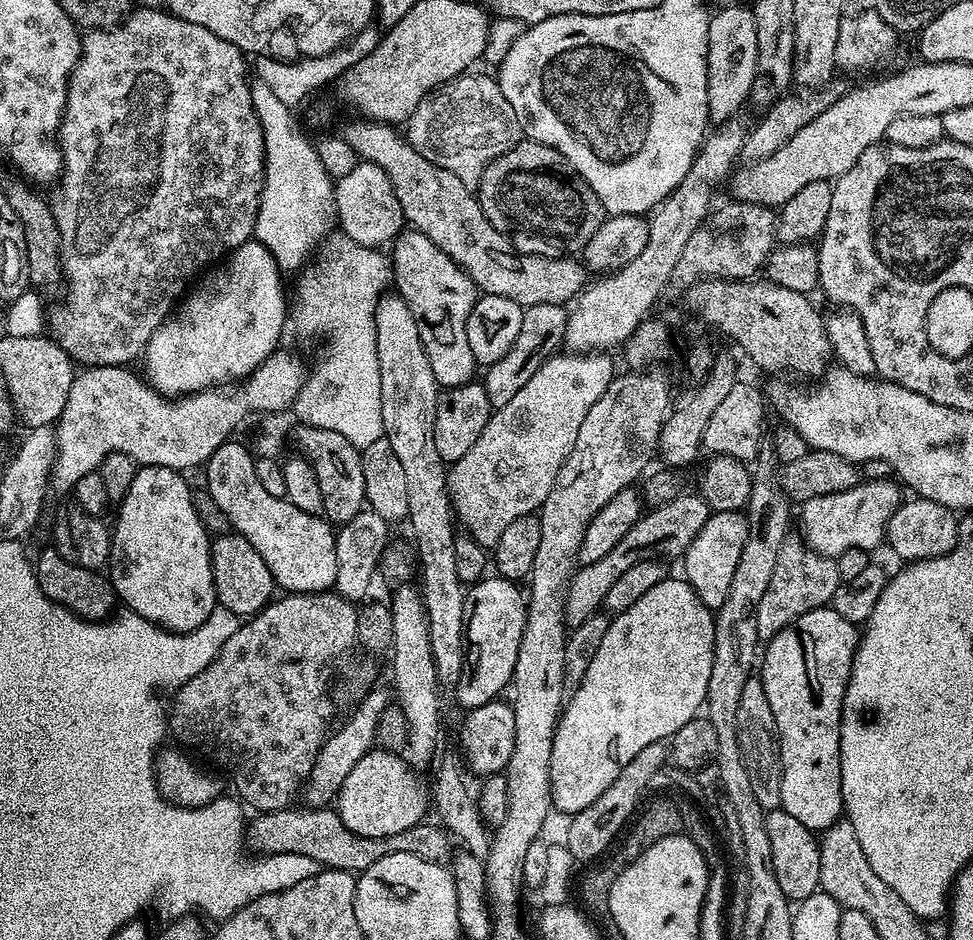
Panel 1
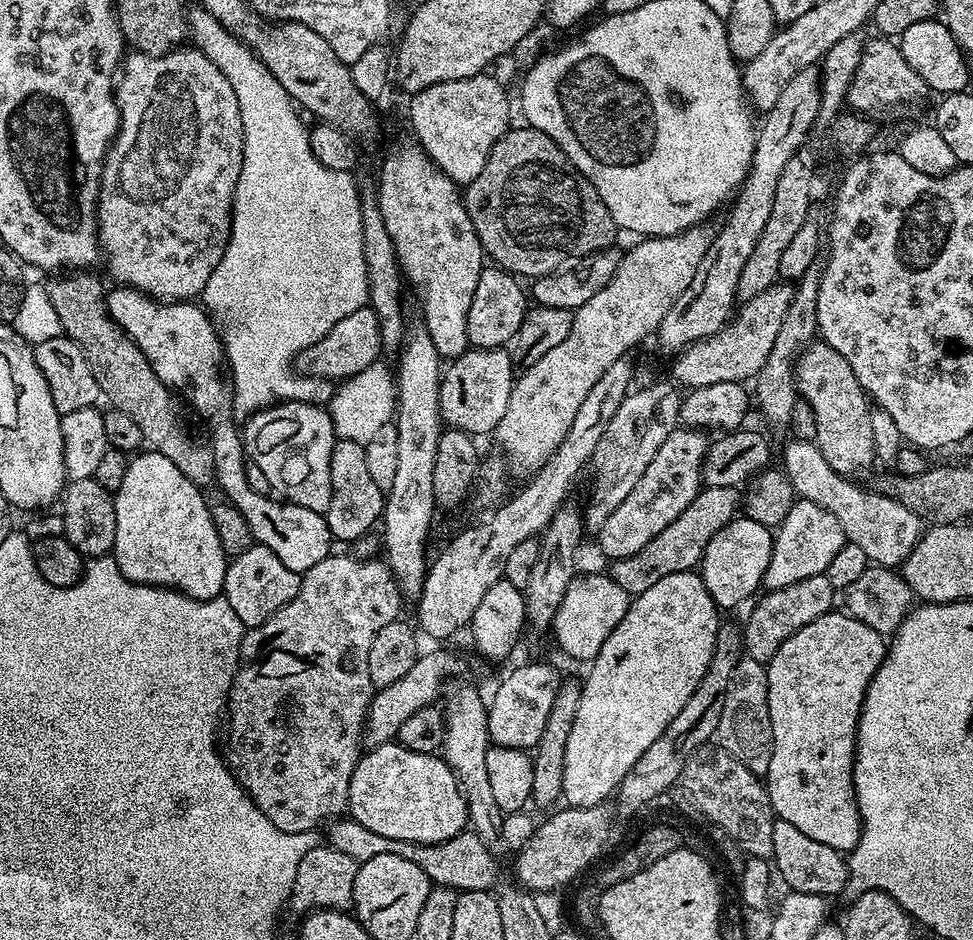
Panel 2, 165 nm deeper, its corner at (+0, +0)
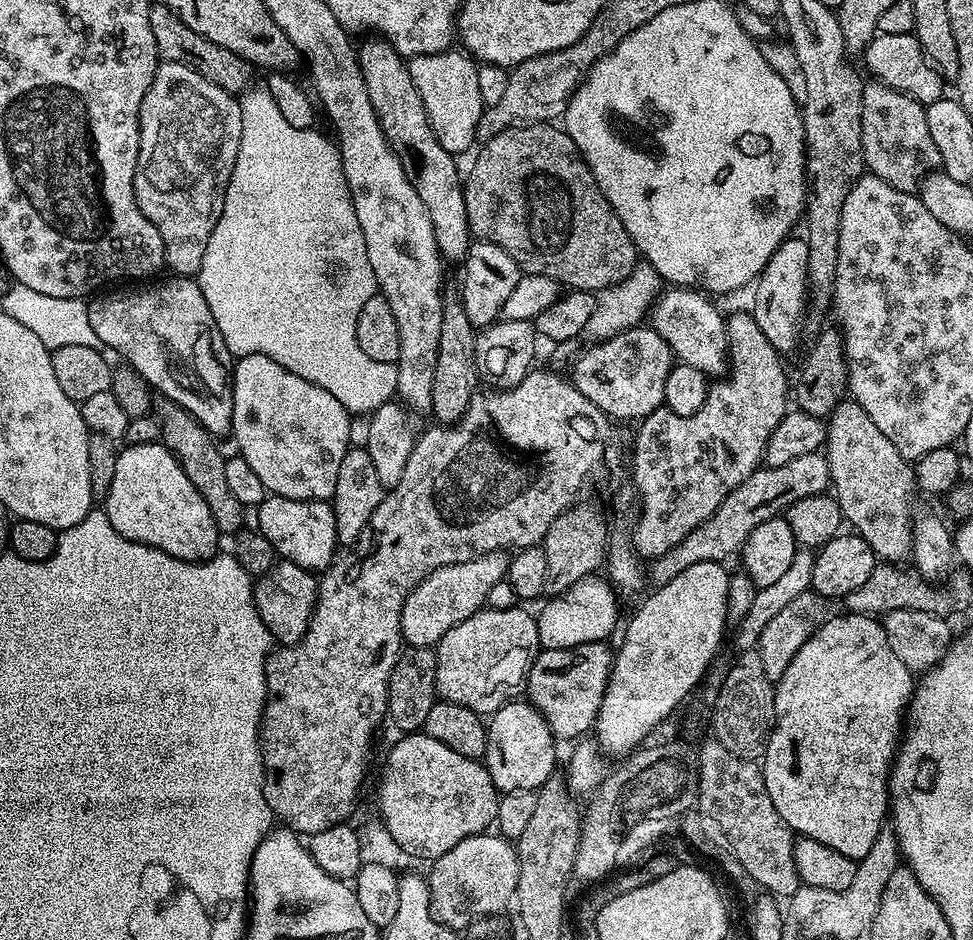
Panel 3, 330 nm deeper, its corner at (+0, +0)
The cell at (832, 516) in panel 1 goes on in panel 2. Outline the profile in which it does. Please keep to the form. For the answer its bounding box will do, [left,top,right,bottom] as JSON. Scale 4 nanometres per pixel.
[763,499,845,590]

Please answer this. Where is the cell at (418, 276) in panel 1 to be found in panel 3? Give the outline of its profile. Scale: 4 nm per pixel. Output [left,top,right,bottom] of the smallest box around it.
[358,39,470,261]

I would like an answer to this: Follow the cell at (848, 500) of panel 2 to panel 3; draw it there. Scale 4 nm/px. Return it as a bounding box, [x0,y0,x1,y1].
[650,286,728,378]

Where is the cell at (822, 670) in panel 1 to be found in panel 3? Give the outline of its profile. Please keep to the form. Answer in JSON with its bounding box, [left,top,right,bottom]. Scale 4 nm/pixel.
[762,614,914,862]

